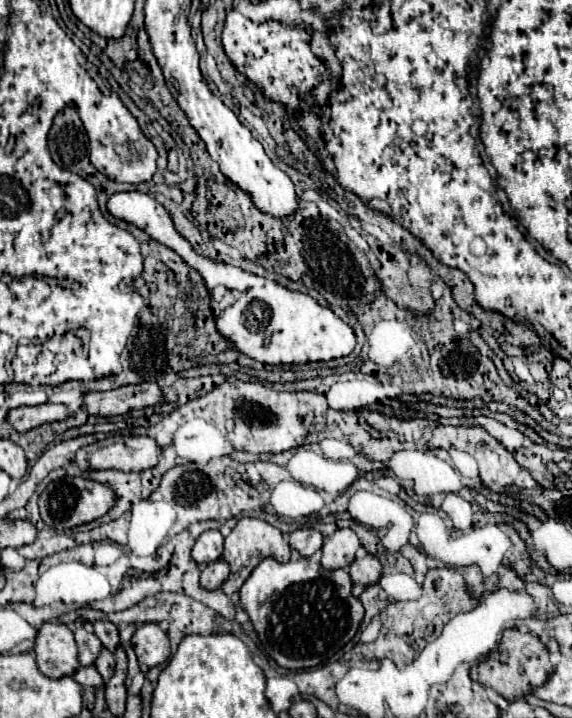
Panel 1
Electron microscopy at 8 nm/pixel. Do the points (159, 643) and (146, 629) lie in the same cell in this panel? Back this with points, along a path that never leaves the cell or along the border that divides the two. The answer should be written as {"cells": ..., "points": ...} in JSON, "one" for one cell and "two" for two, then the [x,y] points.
{"cells":"one","points":[[153,636]]}

